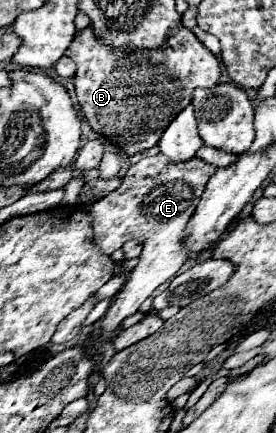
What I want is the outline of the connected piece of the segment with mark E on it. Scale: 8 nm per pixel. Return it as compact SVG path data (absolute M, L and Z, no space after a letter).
M163 154L147 156L127 170L123 184L115 192L95 202L89 210L93 216L93 242L104 254L111 255L131 239L139 240L143 246L139 264L129 274L127 284L113 298L107 314L99 320L99 332L105 340L113 338L117 326L127 316L135 314L141 302L149 298L159 284L171 280L187 262L187 248L183 244L187 236L185 228L215 170L215 166L201 158L191 158L189 162L167 162Z

